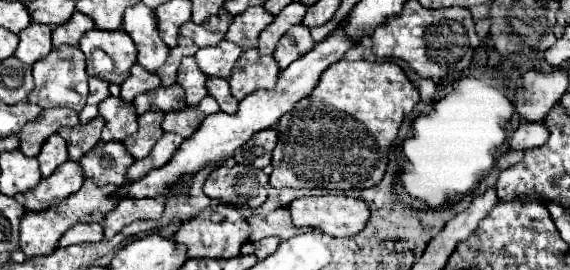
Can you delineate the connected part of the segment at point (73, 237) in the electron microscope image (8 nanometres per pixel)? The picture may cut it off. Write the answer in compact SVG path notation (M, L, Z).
M76 224L64 232L60 238L60 246L82 244L82 242L100 242L104 238L104 230L100 224Z

